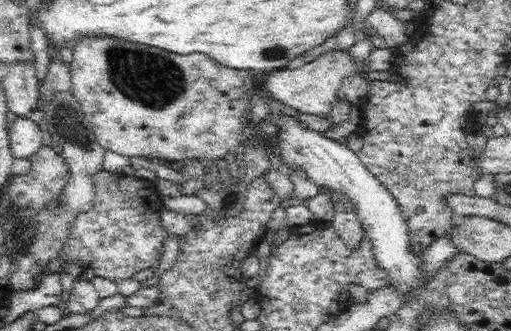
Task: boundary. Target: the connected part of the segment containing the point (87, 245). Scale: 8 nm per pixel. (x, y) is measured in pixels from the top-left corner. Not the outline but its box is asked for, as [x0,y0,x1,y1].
[55,170,170,283]

